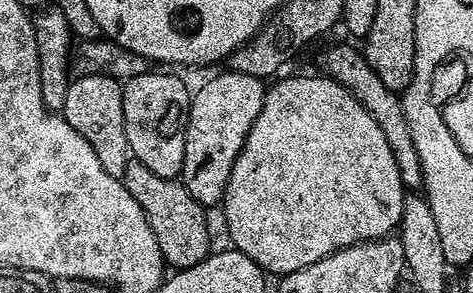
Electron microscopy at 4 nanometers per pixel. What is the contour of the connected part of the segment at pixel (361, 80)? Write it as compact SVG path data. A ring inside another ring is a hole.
M331 46L327 50L326 77L339 82L355 99L363 105L365 112L381 124L381 132L385 132L385 140L393 151L393 160L397 160L397 172L401 172L404 187L411 192L423 189L423 169L421 160L417 160L417 152L413 148L413 140L409 136L409 124L405 124L405 112L398 93L389 91L381 84L373 68L369 68L366 58L358 49L351 46Z

